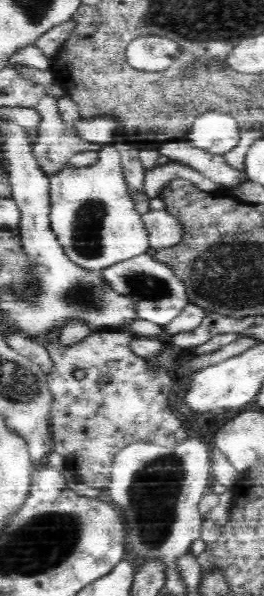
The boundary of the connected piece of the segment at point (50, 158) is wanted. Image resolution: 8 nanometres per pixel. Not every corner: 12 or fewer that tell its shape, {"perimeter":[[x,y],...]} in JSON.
{"perimeter":[[44,92],[33,108],[39,139],[31,153],[44,175],[99,144],[62,125],[56,96]]}

